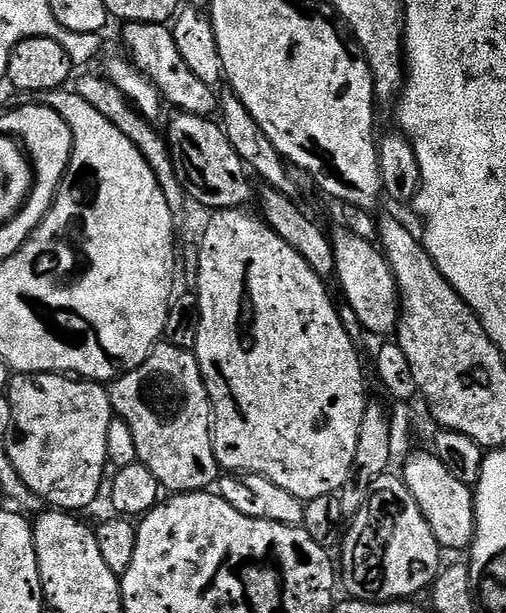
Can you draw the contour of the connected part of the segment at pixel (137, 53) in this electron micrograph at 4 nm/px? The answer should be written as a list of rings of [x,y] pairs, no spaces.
[[[127,22],[122,28],[121,38],[126,57],[152,82],[166,105],[174,104],[174,109],[206,118],[218,111],[218,93],[197,77],[188,68],[187,62],[183,62],[183,54],[179,54],[179,46],[175,46],[173,31],[168,25]]]

